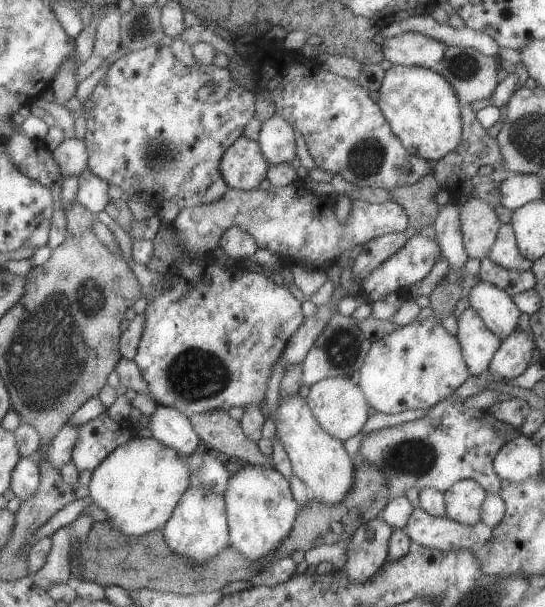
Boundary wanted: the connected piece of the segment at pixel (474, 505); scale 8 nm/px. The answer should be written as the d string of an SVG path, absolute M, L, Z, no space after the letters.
M456 481L443 495L448 519L462 525L480 521L480 505L486 494L474 481Z

